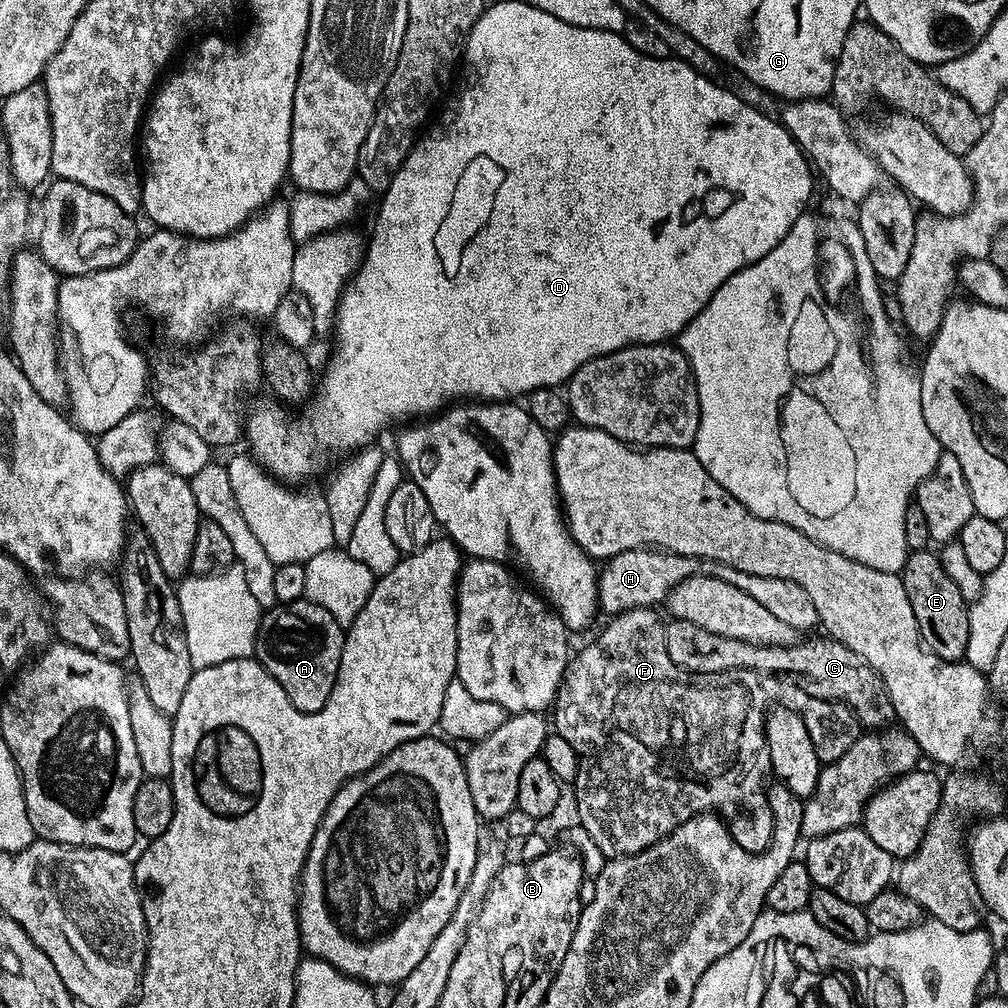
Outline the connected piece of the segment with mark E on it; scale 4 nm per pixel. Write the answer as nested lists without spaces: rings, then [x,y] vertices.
[[[932,550],[909,551],[902,579],[906,586],[906,598],[910,598],[910,606],[914,606],[914,618],[918,622],[918,630],[920,637],[924,639],[924,645],[934,654],[938,654],[938,658],[963,661],[970,628],[969,601],[962,598],[958,586],[954,586],[953,580],[950,579],[950,574],[942,570],[939,555]]]

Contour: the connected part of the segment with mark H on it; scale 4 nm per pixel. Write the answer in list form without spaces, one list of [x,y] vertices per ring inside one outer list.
[[[635,548],[613,556],[599,569],[596,599],[601,613],[615,614],[638,608],[660,606],[667,601],[670,590],[688,576],[698,572],[698,562],[658,548]]]

